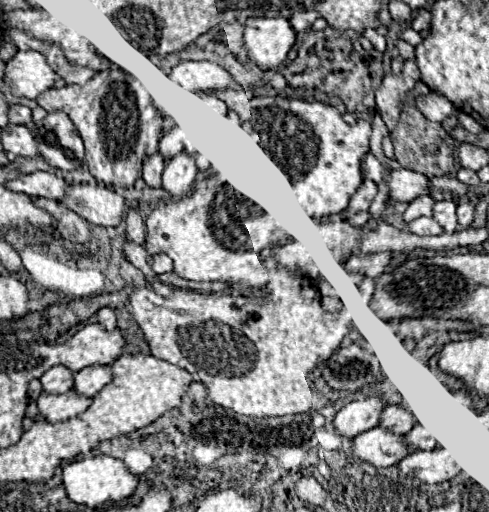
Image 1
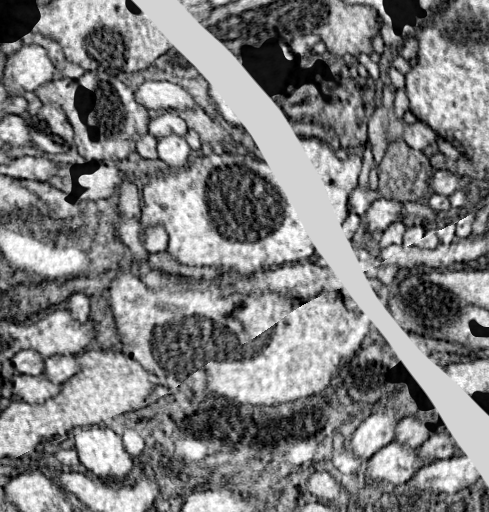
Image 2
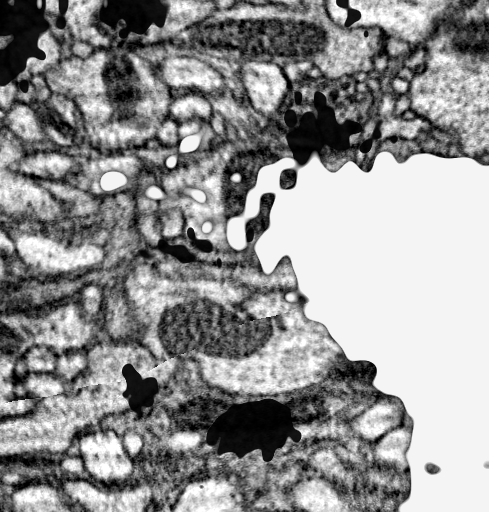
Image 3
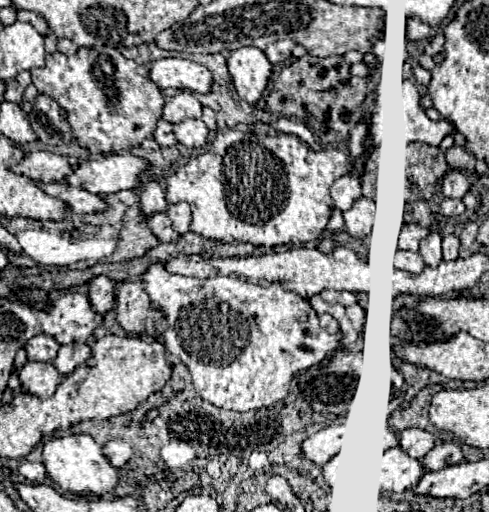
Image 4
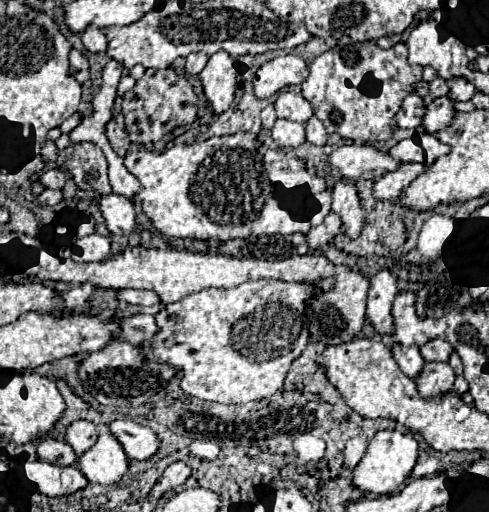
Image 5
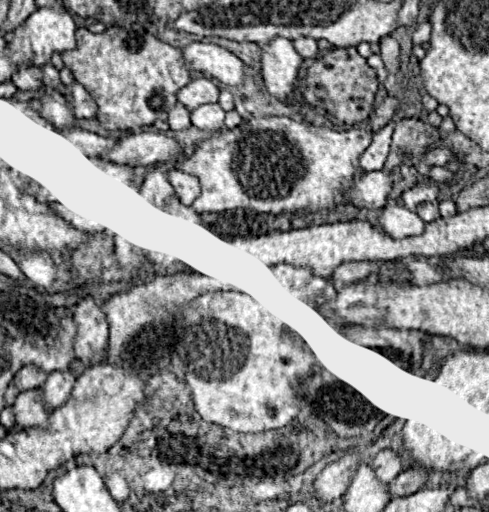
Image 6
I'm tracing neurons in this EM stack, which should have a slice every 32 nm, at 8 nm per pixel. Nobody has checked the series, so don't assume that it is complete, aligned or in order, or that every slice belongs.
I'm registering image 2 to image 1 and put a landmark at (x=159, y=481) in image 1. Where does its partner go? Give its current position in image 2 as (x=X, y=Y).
(x=149, y=466)

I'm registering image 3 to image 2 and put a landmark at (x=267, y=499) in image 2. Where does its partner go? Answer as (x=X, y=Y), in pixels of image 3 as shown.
(x=267, y=477)

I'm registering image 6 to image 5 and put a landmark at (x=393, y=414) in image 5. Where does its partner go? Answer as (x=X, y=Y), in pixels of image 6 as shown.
(x=77, y=448)

